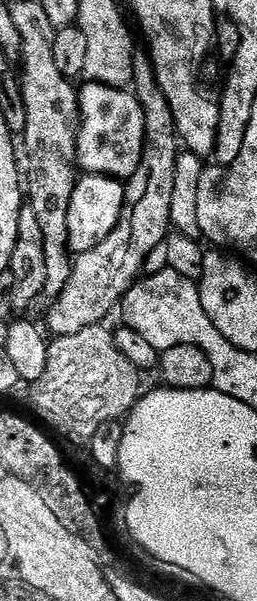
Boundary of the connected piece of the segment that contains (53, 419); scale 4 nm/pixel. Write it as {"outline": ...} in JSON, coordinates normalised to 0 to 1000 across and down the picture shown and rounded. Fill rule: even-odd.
{"outline":[[[381,539],[276,559],[210,561],[191,569],[183,612],[121,639],[113,662],[132,679],[268,729],[342,732],[385,705],[482,697],[556,656],[537,612],[451,577],[444,551],[409,546]]]}

